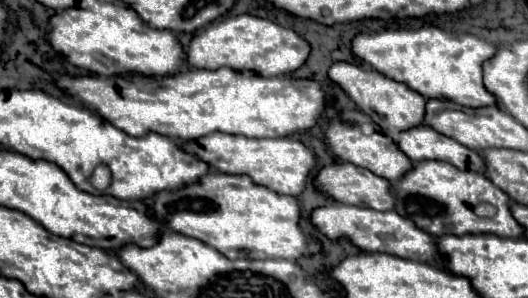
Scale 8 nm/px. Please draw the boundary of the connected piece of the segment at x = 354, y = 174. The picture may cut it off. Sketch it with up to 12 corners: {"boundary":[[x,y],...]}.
{"boundary":[[352,163],[316,187],[340,203],[394,209],[390,181]]}

